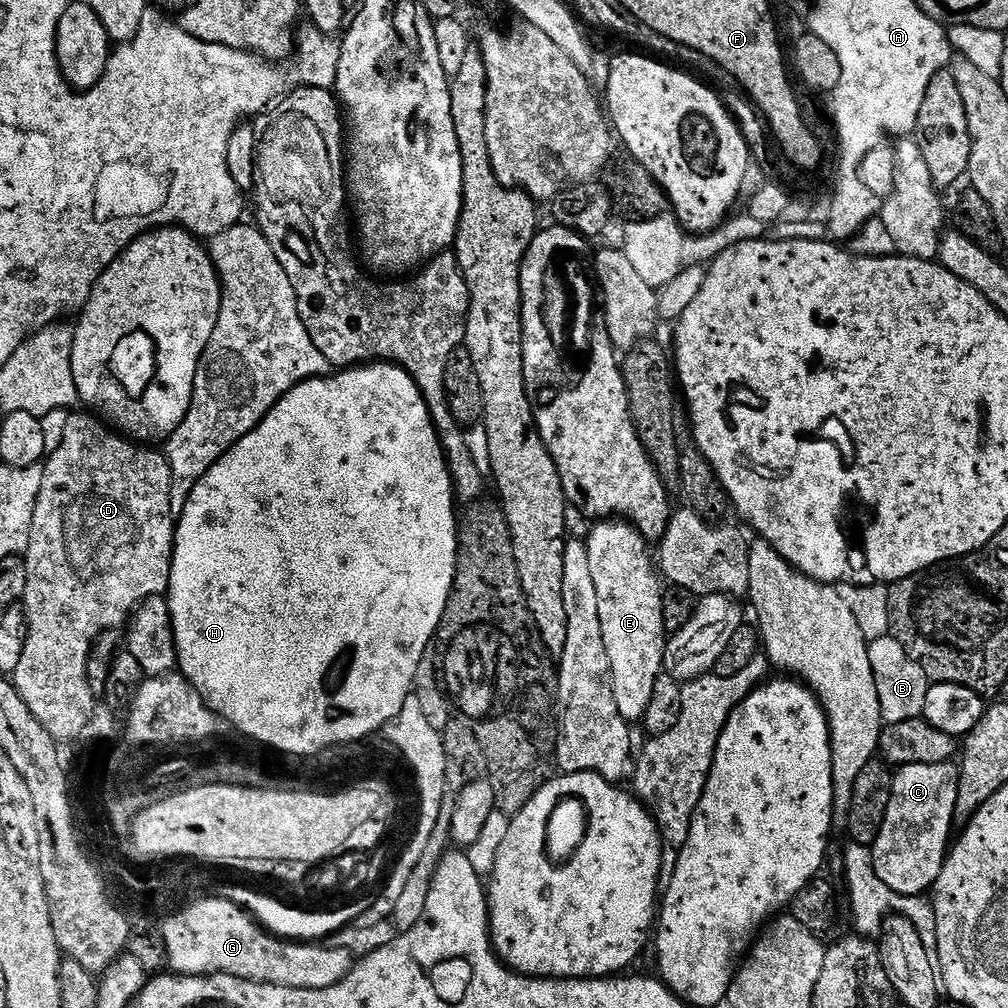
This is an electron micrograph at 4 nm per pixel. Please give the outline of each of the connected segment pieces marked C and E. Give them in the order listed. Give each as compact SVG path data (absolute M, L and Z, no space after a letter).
M951 763L919 764L899 769L892 777L892 797L886 818L871 844L873 868L882 880L899 897L919 897L935 885L944 868L946 853L950 848L948 838L954 830L955 802L958 800L957 769Z
M604 518L593 524L596 525L586 535L586 543L590 575L594 591L598 593L598 622L602 622L602 642L606 646L614 706L618 706L618 714L622 714L624 720L640 722L650 704L656 677L664 667L662 580L637 528L619 518Z

